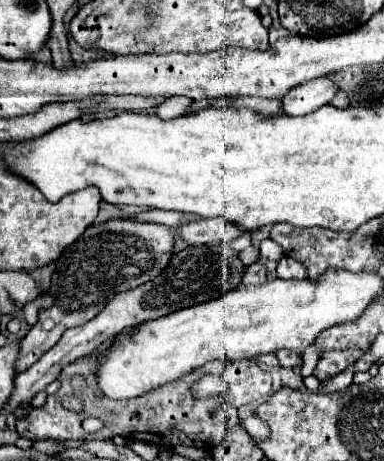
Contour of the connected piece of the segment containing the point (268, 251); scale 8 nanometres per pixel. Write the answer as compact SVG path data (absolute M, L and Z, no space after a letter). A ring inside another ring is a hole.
M265 239L265 241L261 243L261 257L279 261L279 259L283 257L283 249L281 249L273 239Z

